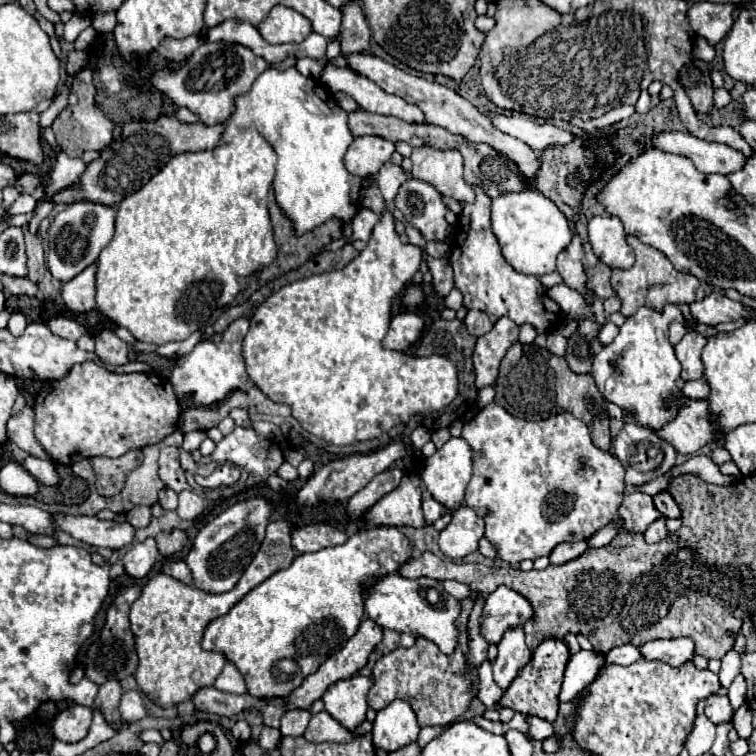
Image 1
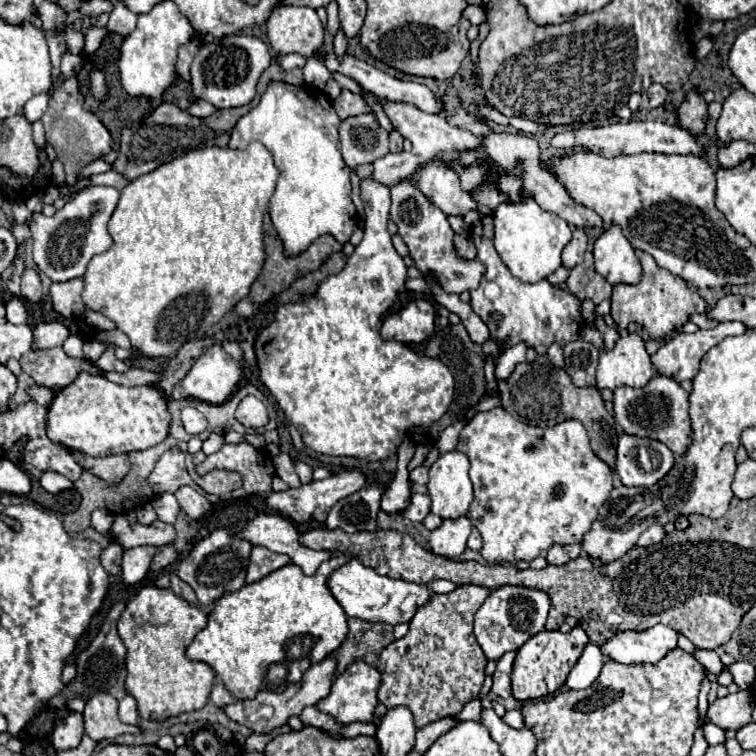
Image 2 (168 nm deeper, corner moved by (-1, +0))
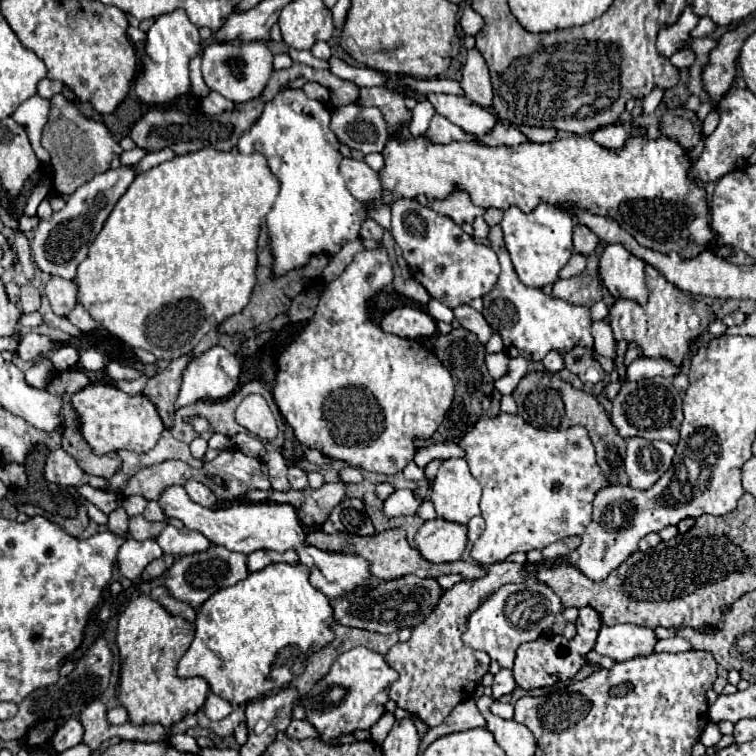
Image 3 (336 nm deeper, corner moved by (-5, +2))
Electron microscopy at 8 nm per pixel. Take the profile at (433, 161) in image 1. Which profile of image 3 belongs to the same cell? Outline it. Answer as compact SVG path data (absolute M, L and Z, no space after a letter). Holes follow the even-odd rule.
M455 188L455 190L453 190L447 198L443 198L443 200L429 200L429 198L425 198L425 196L417 196L417 200L419 200L421 204L433 208L435 212L449 216L449 218L451 218L453 222L457 222L457 224L463 224L463 222L473 224L473 220L475 220L477 216L483 216L483 214L485 214L485 208L475 206L475 204L471 202L469 194L467 194L465 190L459 190L459 188Z

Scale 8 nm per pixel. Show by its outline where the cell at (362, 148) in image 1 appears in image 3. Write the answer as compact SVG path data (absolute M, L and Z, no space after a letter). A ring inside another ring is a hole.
M339 106L333 110L331 130L339 136L339 140L353 150L363 154L383 152L391 134L387 132L387 122L379 108L365 106Z

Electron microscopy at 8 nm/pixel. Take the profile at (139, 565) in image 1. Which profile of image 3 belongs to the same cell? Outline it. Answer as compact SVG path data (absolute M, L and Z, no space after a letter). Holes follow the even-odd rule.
M127 538L125 544L119 548L117 562L119 562L119 570L125 578L137 580L141 576L141 572L145 570L145 566L151 560L161 558L161 556L163 556L163 550L159 548L159 544L155 540L137 542L133 538Z

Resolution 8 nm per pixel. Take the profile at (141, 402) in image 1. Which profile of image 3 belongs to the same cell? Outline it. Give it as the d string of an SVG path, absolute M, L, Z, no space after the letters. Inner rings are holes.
M89 384L73 394L71 404L79 418L79 432L99 456L117 450L147 452L157 444L165 430L155 404L145 394L129 396L113 384Z

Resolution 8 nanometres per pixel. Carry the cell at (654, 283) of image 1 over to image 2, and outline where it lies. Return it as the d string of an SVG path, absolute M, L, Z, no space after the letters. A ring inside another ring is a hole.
M637 250L637 256L643 266L643 278L637 286L627 286L627 284L617 284L613 286L613 296L611 296L611 316L617 324L617 328L627 328L631 322L641 324L653 340L657 338L669 338L679 326L689 322L689 316L693 314L705 314L709 306L705 300L687 288L685 280L671 274L669 270L661 268L653 256L649 256L643 250Z

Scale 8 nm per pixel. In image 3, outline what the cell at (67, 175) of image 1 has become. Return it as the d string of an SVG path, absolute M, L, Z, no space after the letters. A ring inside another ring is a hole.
M133 148L133 150L129 150L129 152L123 152L123 154L121 154L121 164L123 164L123 166L133 166L133 164L137 164L143 156L145 156L145 154L143 154L143 150Z

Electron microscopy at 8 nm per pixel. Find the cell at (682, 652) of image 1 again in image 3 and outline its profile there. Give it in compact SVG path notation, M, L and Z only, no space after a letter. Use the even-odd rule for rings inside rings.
M617 624L601 628L593 650L601 656L609 656L615 662L623 662L653 654L657 642L659 638L653 628L637 624Z

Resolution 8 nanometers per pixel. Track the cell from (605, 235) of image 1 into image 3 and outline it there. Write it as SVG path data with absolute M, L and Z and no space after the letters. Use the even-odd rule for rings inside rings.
M607 244L601 258L601 280L613 298L635 298L647 302L645 264L623 244Z

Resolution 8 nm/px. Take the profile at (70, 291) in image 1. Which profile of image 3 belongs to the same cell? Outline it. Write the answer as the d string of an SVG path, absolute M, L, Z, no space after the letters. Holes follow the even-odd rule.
M51 278L45 286L45 296L57 316L67 316L77 304L77 284L63 278Z

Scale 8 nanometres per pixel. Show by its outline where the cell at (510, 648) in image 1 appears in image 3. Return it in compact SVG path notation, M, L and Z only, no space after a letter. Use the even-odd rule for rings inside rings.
M501 668L499 674L495 674L495 682L493 682L493 698L497 700L503 694L511 694L517 688L513 672L507 668Z

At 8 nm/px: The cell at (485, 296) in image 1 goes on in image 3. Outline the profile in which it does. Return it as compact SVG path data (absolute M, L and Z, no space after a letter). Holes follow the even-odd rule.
M491 226L487 238L489 238L489 246L499 256L499 264L501 264L499 290L501 292L489 292L483 296L483 302L485 302L483 316L489 322L491 330L503 338L505 352L509 356L523 356L527 360L543 360L543 356L551 350L559 350L559 354L567 354L567 350L571 350L573 346L593 346L593 338L591 338L593 320L591 320L589 308L553 298L545 294L541 288L525 286L513 270L511 258L503 244L501 226ZM495 304L507 304L513 308L495 308Z

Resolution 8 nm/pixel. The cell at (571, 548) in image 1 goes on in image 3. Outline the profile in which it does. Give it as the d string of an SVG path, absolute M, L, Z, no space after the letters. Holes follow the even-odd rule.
M575 536L575 538L565 538L565 540L559 540L559 542L553 542L551 546L543 548L541 554L545 560L553 560L553 558L563 558L563 556L569 556L573 554L581 544L581 538Z

